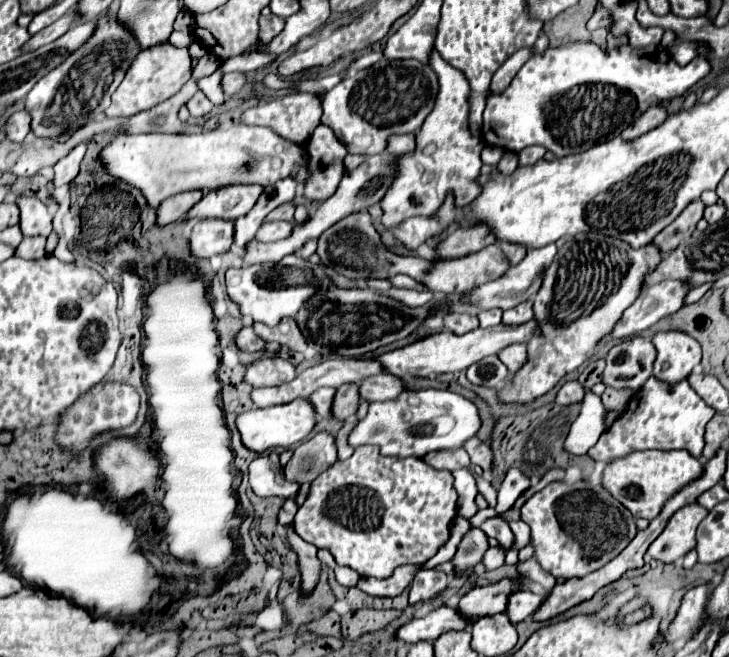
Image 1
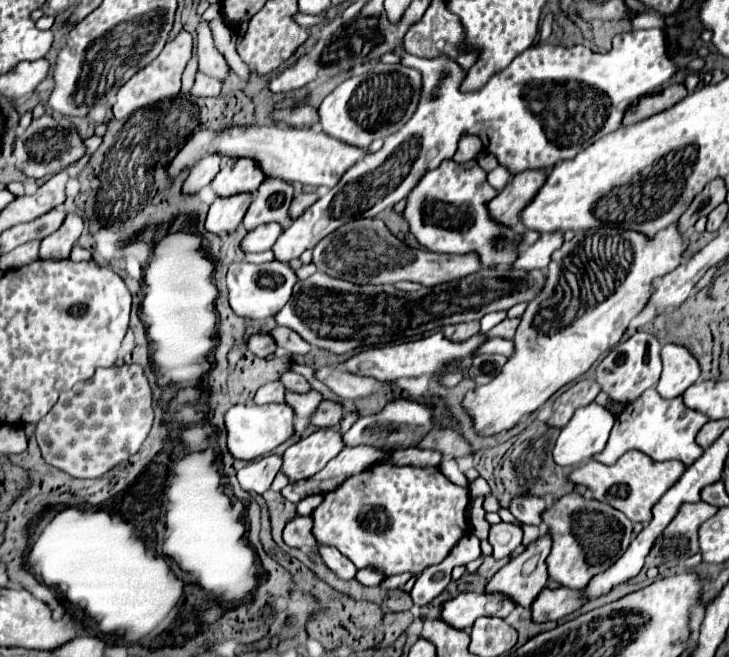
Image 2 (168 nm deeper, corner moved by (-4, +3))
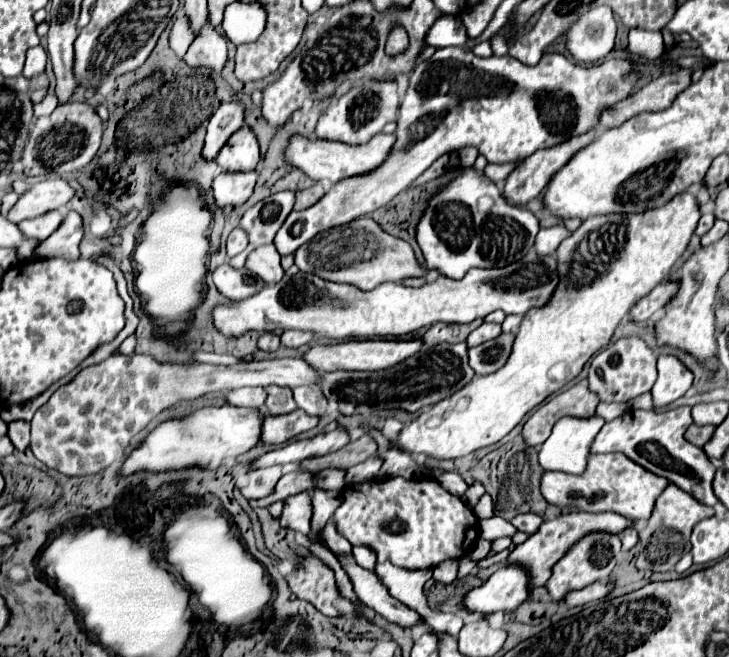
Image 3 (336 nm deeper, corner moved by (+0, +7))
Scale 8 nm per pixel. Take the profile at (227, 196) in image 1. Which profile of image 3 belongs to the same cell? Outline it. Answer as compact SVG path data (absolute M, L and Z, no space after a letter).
M242 125L216 155L216 163L222 167L222 171L252 171L258 161L258 139L248 125Z

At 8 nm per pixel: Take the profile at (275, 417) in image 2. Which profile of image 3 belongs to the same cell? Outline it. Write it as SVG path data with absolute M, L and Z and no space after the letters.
M204 407L190 415L168 419L156 425L146 439L124 459L118 469L118 477L128 477L140 471L148 473L164 473L164 471L180 471L180 469L216 469L224 457L238 457L260 441L260 419L264 415L256 411L248 411L244 407Z

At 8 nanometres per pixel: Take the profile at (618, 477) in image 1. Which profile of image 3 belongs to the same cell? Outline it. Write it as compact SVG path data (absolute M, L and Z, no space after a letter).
M608 453L608 455L590 455L582 475L560 475L558 471L544 473L540 479L540 493L550 505L570 507L570 509L578 507L588 513L612 511L634 521L642 519L648 521L654 501L658 499L660 491L664 491L666 485L668 485L666 479L660 479L644 471L642 467L632 463L626 455Z

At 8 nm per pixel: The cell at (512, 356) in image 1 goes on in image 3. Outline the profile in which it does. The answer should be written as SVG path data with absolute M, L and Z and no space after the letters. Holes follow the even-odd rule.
M442 343L434 349L422 349L420 353L404 359L402 363L384 369L384 371L332 371L322 373L316 381L316 385L322 389L326 399L338 401L338 411L346 417L352 415L364 415L366 405L378 407L378 409L402 409L408 413L422 411L456 391L460 387L468 385L470 379L464 379L464 369L468 369L468 347L466 343L450 345ZM446 363L448 363L448 377L446 379Z

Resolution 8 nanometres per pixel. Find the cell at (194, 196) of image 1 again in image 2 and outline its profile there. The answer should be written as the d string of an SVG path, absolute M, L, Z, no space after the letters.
M208 155L208 159L202 159L190 171L190 175L186 177L186 181L182 185L182 193L184 195L196 195L202 187L212 183L212 179L216 177L218 171L220 171L220 159L216 159L216 155Z

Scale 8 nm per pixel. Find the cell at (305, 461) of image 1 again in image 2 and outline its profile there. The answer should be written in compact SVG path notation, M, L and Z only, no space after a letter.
M316 429L310 437L300 439L284 453L282 471L296 483L316 475L332 457L342 451L342 435L334 429Z

